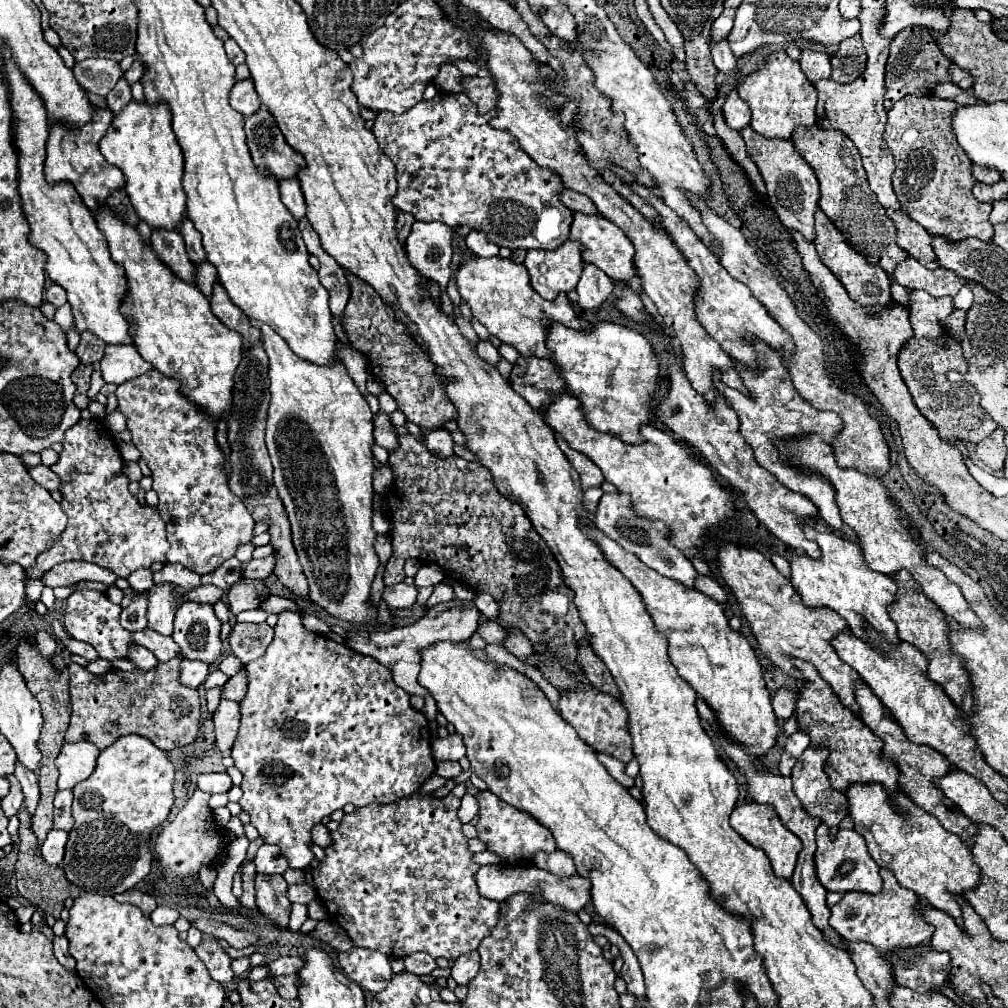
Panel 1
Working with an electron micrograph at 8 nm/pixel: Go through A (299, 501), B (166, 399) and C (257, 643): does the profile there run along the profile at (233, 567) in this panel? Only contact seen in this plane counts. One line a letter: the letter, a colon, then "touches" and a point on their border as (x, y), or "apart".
A: apart
B: touches (217, 567)
C: apart

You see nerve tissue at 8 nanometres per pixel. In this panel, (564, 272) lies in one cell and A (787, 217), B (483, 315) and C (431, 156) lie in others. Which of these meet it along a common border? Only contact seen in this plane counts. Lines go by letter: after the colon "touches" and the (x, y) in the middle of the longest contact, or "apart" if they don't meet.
A: apart
B: touches (536, 290)
C: touches (548, 249)

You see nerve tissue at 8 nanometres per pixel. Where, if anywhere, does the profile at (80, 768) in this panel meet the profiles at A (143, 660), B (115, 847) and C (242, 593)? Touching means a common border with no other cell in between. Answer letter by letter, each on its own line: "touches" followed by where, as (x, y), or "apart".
A: apart
B: touches (93, 771)
C: apart

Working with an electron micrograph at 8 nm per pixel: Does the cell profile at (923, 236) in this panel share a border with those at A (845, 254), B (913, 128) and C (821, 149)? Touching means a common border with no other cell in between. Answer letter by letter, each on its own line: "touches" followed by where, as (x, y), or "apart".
A: apart
B: touches (918, 223)
C: touches (896, 234)

